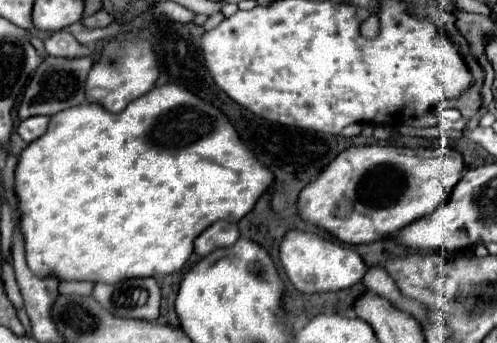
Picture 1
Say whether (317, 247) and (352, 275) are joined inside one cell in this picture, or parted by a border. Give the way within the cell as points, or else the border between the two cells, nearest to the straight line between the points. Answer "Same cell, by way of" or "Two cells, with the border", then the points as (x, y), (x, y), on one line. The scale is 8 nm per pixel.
Same cell, by way of (326, 267)

